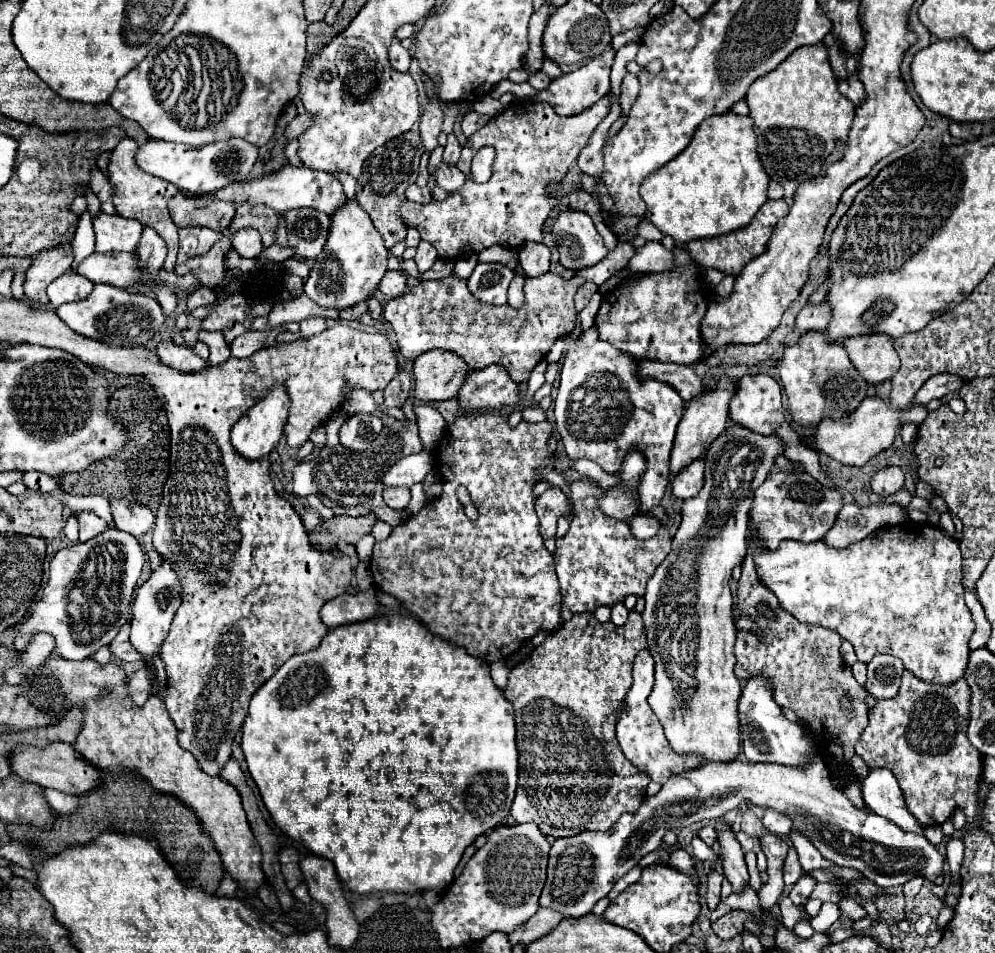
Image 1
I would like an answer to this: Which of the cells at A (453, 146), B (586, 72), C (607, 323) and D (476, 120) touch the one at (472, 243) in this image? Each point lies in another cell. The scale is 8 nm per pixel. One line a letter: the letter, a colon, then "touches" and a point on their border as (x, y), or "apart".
A: touches (459, 155)
B: touches (554, 108)
C: apart
D: touches (480, 128)

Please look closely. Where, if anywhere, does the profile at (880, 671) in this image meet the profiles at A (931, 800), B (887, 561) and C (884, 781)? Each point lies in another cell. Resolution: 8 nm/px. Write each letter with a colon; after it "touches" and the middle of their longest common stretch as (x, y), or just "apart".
A: touches (898, 688)
B: touches (890, 655)
C: apart

